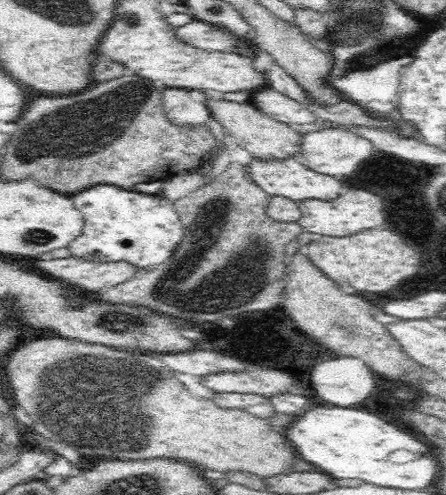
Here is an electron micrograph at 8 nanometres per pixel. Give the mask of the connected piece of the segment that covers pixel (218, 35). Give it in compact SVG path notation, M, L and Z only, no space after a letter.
M190 21L173 30L173 37L182 44L206 52L248 54L250 42L235 42L230 34L212 28L203 22Z

